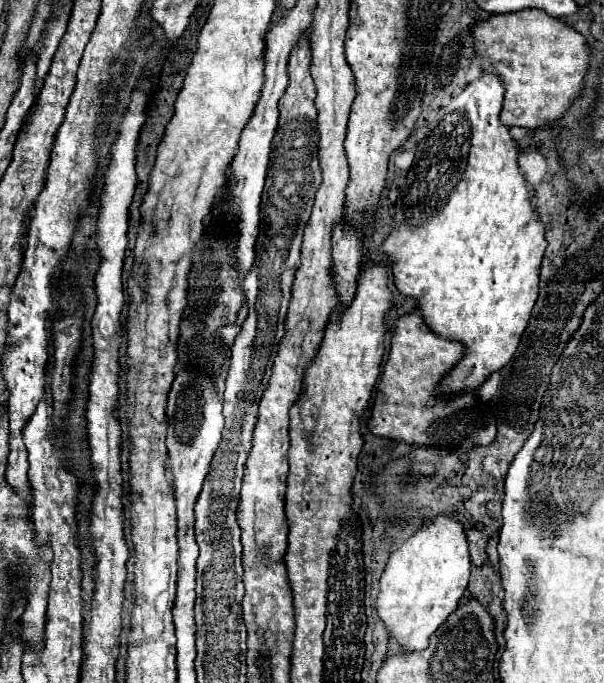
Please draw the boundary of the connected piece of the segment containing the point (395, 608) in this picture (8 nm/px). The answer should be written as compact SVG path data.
M438 516L434 524L424 526L418 532L414 532L402 544L402 548L398 548L398 552L390 554L386 570L380 578L376 612L380 620L384 622L390 638L394 638L404 652L416 652L416 650L428 648L428 638L456 610L458 600L462 598L468 586L468 576L470 576L470 554L468 554L468 542L466 542L462 524L458 524L454 518Z

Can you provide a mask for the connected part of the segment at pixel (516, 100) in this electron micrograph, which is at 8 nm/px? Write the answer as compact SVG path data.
M524 8L520 12L494 14L488 20L480 20L472 28L474 36L474 58L480 60L482 72L490 72L500 76L504 84L504 108L502 108L502 124L506 126L522 126L522 128L538 128L560 118L574 98L582 92L582 80L588 68L588 44L586 40L566 26L560 18L552 18L546 12Z

